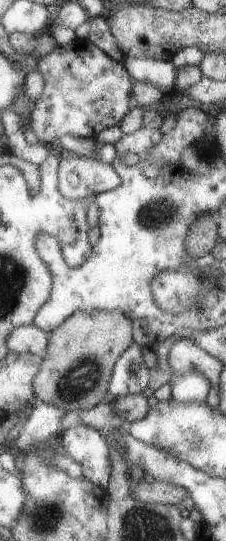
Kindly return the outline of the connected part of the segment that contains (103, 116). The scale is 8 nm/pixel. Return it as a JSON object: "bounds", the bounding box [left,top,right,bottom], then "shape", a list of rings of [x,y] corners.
{"bounds":[30,38,135,149],"shape":[[[76,38],[71,43],[55,48],[51,54],[40,57],[37,70],[44,79],[44,90],[33,105],[30,125],[40,143],[56,149],[61,135],[93,139],[111,126],[119,126],[121,119],[134,106],[132,93],[135,80],[127,68],[105,53],[87,38]]]}

